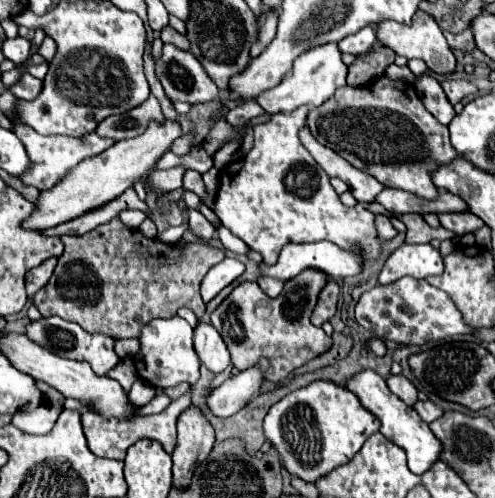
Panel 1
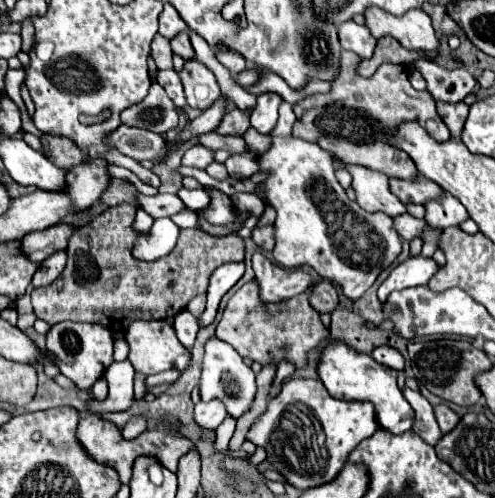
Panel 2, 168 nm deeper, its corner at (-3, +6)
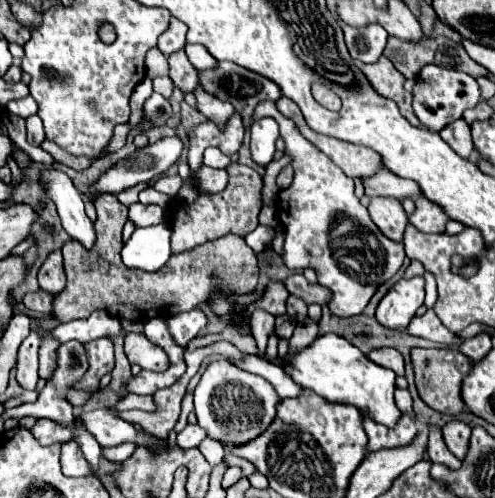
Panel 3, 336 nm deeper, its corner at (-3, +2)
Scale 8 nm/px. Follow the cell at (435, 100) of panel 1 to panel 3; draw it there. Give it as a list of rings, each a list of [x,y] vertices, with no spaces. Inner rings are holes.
[[[459,118],[457,122],[451,122],[449,126],[445,126],[441,132],[441,138],[463,158],[473,158],[473,142],[471,142],[471,130],[469,124]]]

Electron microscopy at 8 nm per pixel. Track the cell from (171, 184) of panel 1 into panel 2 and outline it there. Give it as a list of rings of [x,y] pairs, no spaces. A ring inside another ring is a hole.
[[[193,146],[193,148],[189,148],[187,152],[185,152],[185,156],[183,156],[183,166],[193,166],[193,168],[201,168],[201,170],[205,170],[211,162],[213,162],[215,158],[213,158],[213,150],[209,150],[209,148],[205,148],[205,146]]]

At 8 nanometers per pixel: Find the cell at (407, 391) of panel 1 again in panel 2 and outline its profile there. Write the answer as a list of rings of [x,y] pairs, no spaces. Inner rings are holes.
[[[403,388],[403,396],[409,400],[413,412],[415,412],[415,422],[413,422],[413,432],[419,434],[427,444],[435,446],[441,440],[441,430],[437,426],[433,406],[419,394],[409,388]]]

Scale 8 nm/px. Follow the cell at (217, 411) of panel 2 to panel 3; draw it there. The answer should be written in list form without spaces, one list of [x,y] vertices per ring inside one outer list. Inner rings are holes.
[[[197,422],[195,424],[187,424],[185,430],[177,434],[177,446],[179,448],[195,448],[205,438],[207,438],[207,430],[205,428],[201,428]]]

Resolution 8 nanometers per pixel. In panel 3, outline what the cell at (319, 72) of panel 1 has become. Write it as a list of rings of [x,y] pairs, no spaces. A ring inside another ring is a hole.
[[[261,118],[251,128],[251,154],[261,166],[267,166],[275,152],[275,142],[279,138],[279,124],[273,118]]]

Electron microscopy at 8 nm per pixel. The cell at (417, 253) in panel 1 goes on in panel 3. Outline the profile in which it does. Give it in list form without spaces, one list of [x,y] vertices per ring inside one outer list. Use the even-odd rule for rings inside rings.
[[[423,276],[401,278],[381,298],[375,318],[387,328],[405,330],[405,326],[415,316],[423,300],[425,300],[425,278]]]

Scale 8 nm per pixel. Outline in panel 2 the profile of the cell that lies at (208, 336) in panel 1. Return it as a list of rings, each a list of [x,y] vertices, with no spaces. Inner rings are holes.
[[[211,338],[205,344],[205,358],[203,358],[203,370],[199,380],[201,400],[209,402],[213,398],[221,398],[221,402],[225,402],[227,416],[239,420],[251,408],[251,402],[255,400],[255,392],[257,392],[257,384],[255,384],[253,370],[243,362],[243,358],[233,350],[233,346],[225,344],[219,338]]]

